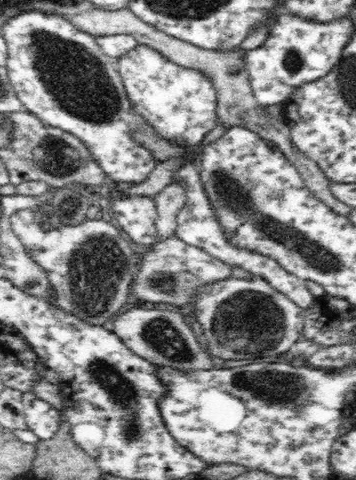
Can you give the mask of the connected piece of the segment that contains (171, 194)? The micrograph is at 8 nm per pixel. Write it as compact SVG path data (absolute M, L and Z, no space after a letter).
M172 182L160 193L157 193L153 199L157 211L155 241L161 242L175 235L178 211L186 203L186 194L184 194L184 188L180 184Z

